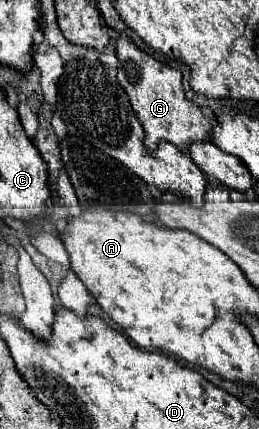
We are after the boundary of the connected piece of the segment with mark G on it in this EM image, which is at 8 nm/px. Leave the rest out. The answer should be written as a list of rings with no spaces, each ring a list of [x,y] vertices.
[[[124,33],[116,43],[116,55],[118,55],[118,83],[124,87],[130,105],[144,127],[146,133],[144,145],[150,153],[158,149],[160,141],[170,141],[182,153],[188,153],[188,147],[192,143],[210,141],[212,125],[204,117],[204,113],[190,99],[186,99],[182,89],[182,73],[178,69],[172,69],[156,61],[148,53],[140,51]]]

